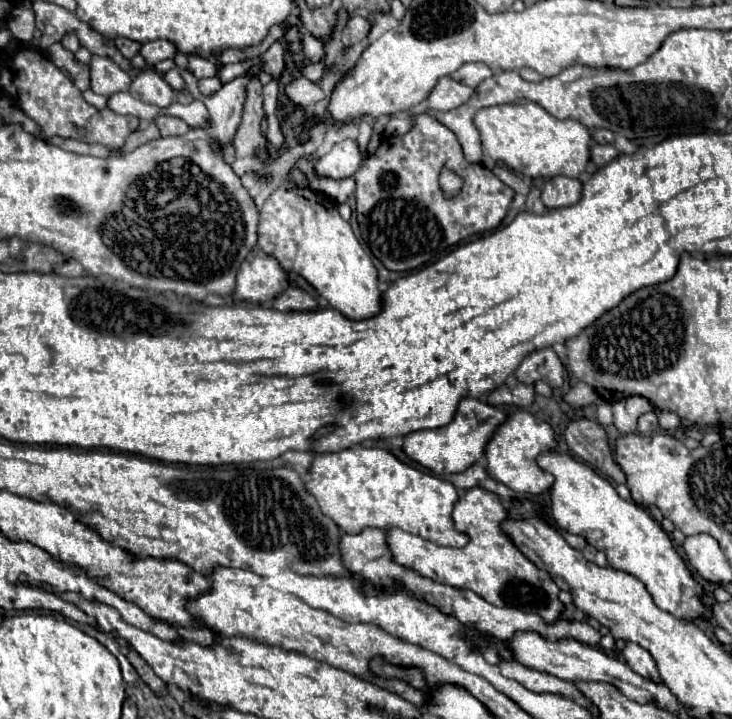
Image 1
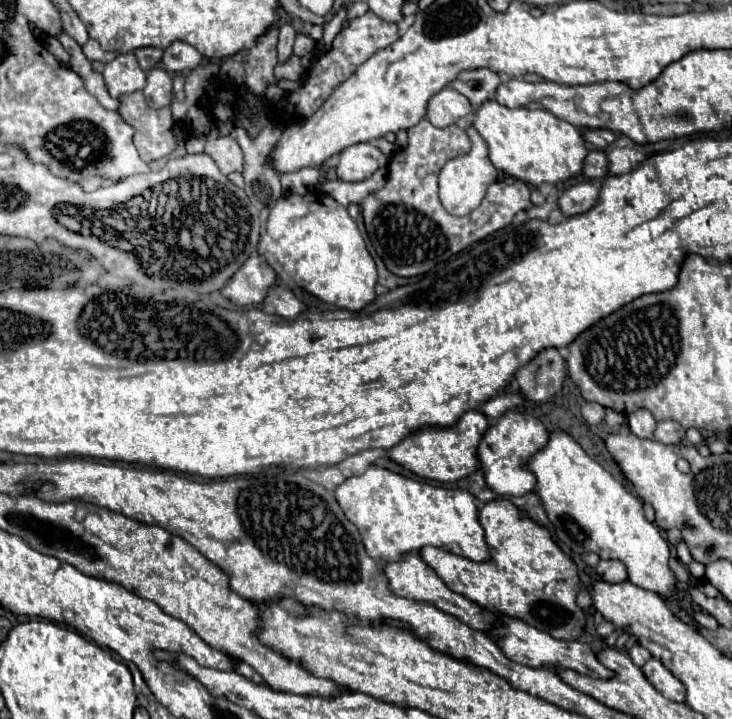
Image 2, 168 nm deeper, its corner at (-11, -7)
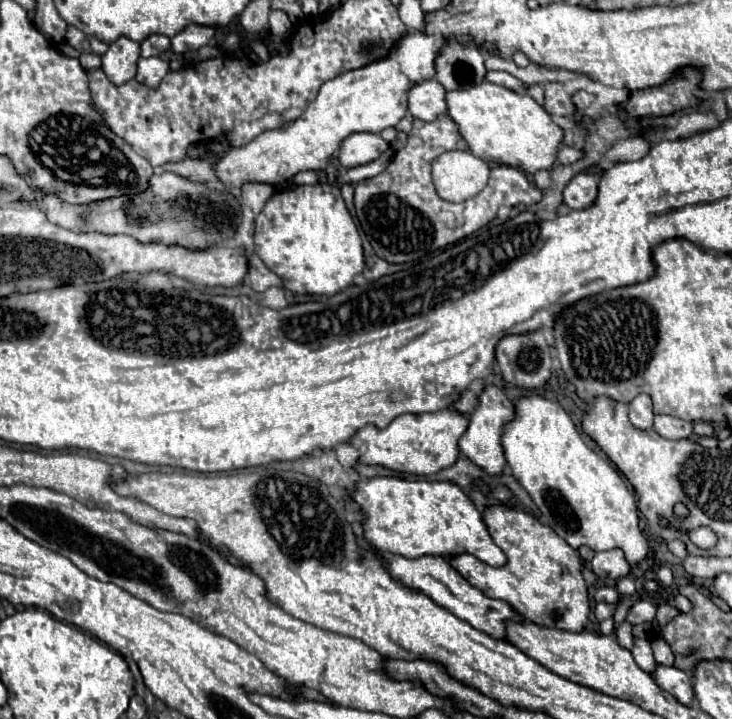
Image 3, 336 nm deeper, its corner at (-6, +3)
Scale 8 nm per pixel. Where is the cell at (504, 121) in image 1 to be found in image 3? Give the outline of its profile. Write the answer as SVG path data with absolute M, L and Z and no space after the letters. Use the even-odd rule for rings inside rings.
M480 82L466 90L446 92L448 116L456 122L460 136L470 146L470 152L488 164L506 164L524 172L546 170L554 164L558 146L562 144L562 128L556 126L550 114L538 106L528 94L512 92L504 86Z

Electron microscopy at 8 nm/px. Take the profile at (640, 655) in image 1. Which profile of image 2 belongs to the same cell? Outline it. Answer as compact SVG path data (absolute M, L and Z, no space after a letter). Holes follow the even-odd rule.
M651 658L643 664L643 674L645 678L669 700L673 702L685 702L685 686L657 660L657 658Z

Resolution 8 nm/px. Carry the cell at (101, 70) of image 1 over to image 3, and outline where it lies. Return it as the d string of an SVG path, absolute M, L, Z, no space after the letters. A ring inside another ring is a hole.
M122 36L110 44L102 56L102 70L114 84L124 84L136 76L136 64L140 58L140 44Z

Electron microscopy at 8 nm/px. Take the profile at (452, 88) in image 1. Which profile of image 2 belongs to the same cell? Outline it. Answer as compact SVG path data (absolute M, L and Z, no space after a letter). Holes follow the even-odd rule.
M447 86L429 100L427 120L437 128L447 128L455 124L459 118L469 116L471 112L473 112L471 102L463 94Z

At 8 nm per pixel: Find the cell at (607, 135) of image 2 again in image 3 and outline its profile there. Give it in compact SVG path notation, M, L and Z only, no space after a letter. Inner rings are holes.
M550 82L544 86L544 94L546 94L546 104L544 108L550 112L550 114L560 114L560 116L566 116L574 122L574 104L570 100L570 96L564 92L564 84L560 82Z

